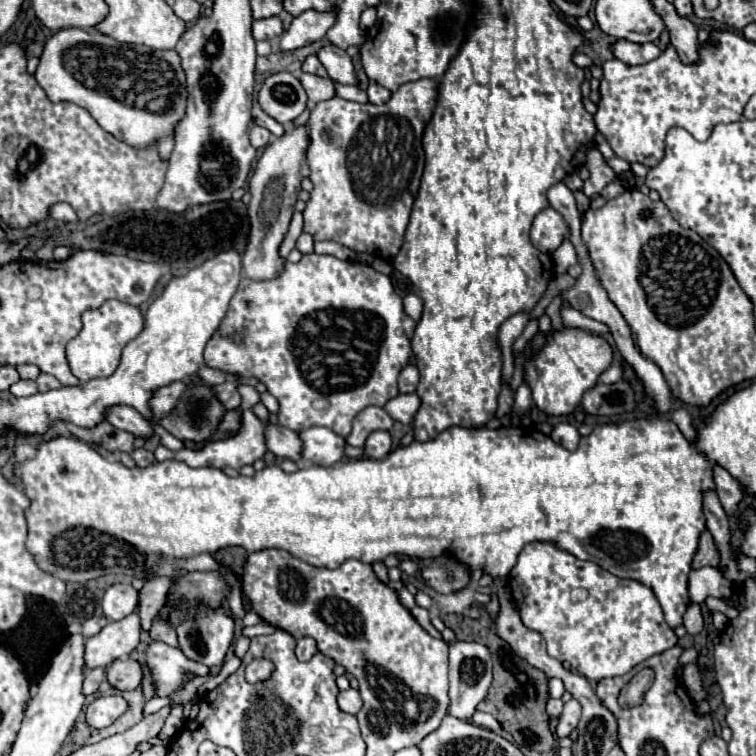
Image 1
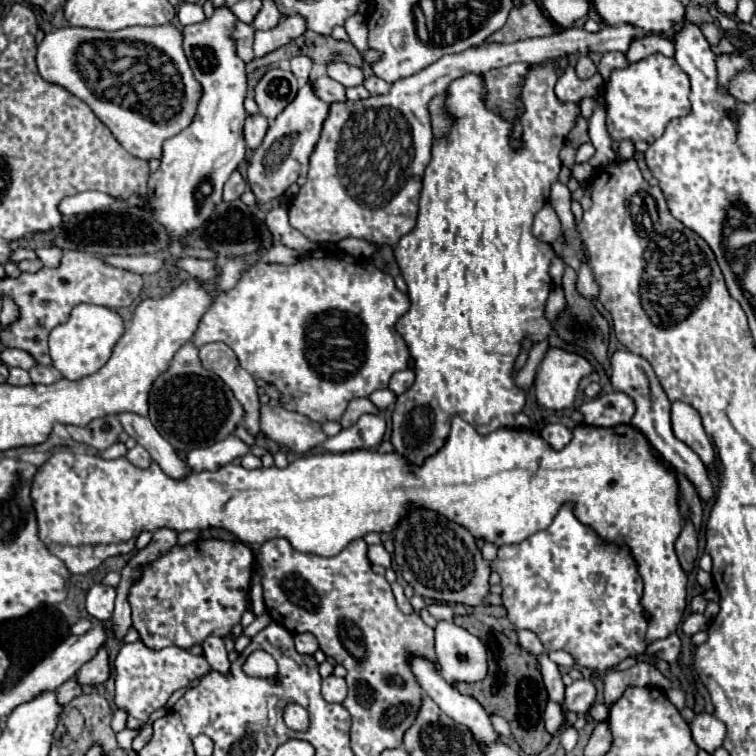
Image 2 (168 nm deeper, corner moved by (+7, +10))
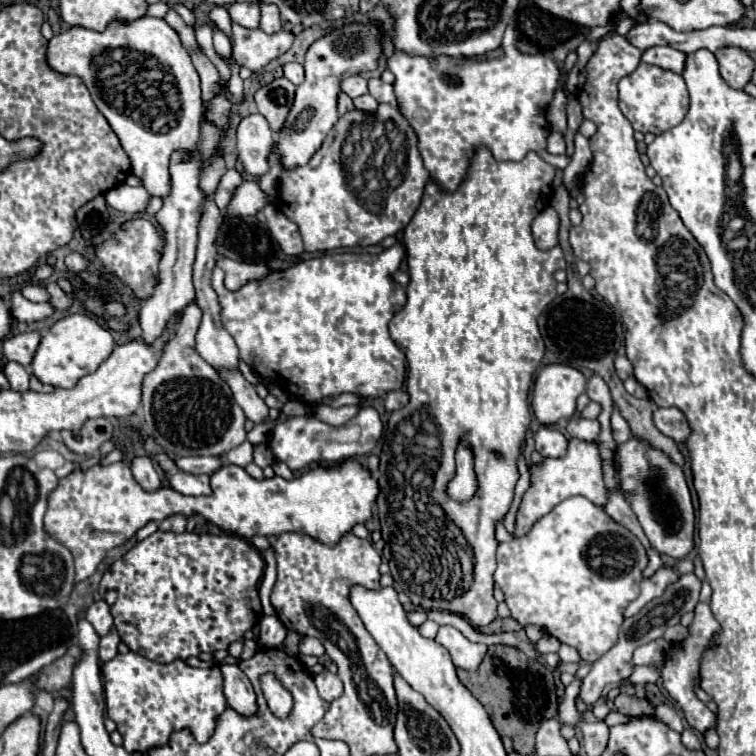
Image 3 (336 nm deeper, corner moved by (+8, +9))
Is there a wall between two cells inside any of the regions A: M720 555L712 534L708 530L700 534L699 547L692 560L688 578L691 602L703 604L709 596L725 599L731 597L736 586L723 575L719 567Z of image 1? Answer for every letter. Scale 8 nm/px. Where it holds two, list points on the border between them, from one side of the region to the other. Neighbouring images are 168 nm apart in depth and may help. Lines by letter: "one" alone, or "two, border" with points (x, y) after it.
A: two, border (718, 567), (705, 565), (699, 569), (691, 569)

